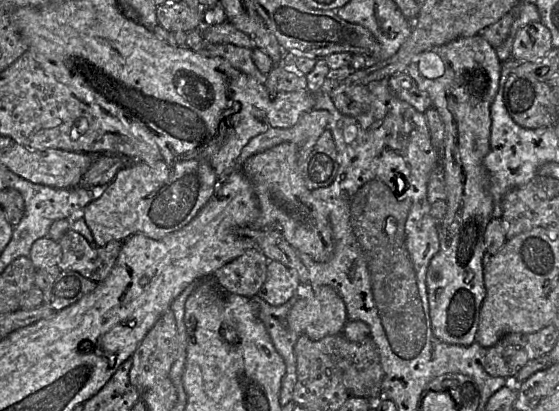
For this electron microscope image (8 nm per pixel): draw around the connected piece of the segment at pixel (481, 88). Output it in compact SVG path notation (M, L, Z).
M477 34L434 46L420 53L405 72L412 77L422 92L428 94L432 100L432 108L438 111L445 125L441 161L447 191L447 212L439 224L440 250L430 262L426 284L433 334L449 344L469 346L476 341L480 310L486 296L484 235L493 218L494 204L490 192L490 177L483 165L483 159L490 150L490 109L499 89L502 66L503 62L498 58L496 49Z

